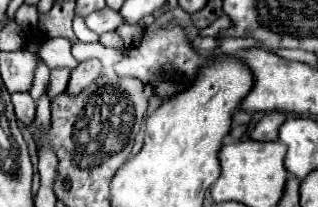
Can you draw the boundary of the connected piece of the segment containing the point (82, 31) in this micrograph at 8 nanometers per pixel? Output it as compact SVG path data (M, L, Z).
M76 16L76 21L74 22L74 32L76 32L76 36L79 40L82 40L82 42L85 43L91 43L91 42L98 42L99 35L91 31L89 28L87 28L85 24L85 20L83 22L83 18Z

